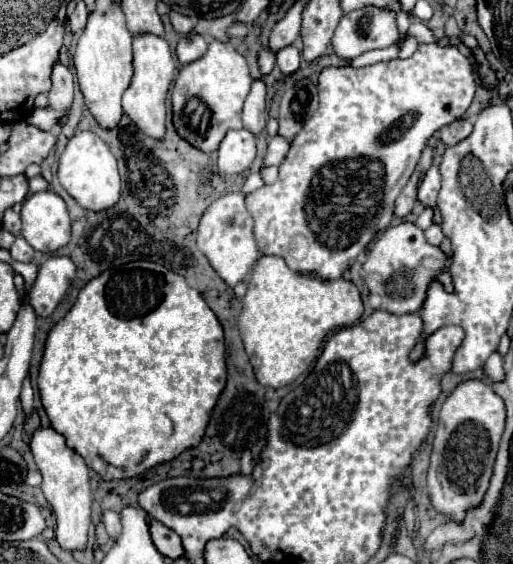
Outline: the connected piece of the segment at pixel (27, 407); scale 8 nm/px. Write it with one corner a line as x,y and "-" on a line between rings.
29,377
23,381
23,389
21,389
21,403
23,403
23,411
25,411
25,415
29,415
29,413
31,413
31,409
33,409
33,387
31,387

